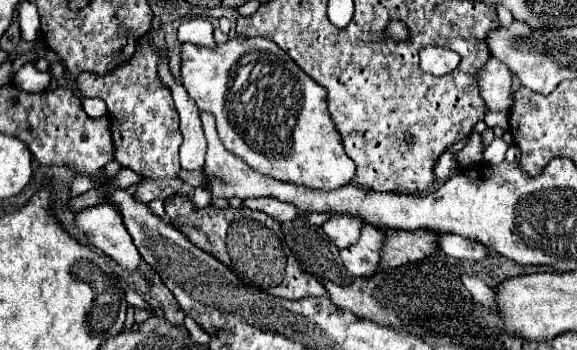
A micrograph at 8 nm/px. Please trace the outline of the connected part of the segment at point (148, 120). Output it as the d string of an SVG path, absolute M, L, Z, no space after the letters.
M155 28L147 46L137 46L131 60L121 68L115 68L103 76L97 76L93 72L81 72L77 76L77 90L83 96L97 96L107 104L115 144L115 160L121 166L153 180L175 178L181 170L179 114L173 106L169 88L163 86L157 74L157 64L163 54L169 54L165 46L165 34L161 28Z

